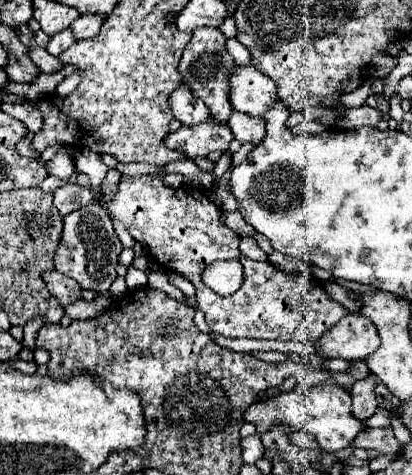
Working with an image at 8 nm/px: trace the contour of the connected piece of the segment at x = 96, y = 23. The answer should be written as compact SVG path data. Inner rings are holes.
M79 16L73 24L71 24L71 32L75 36L75 40L83 40L83 38L93 38L97 36L99 28L101 28L101 18L99 16Z

